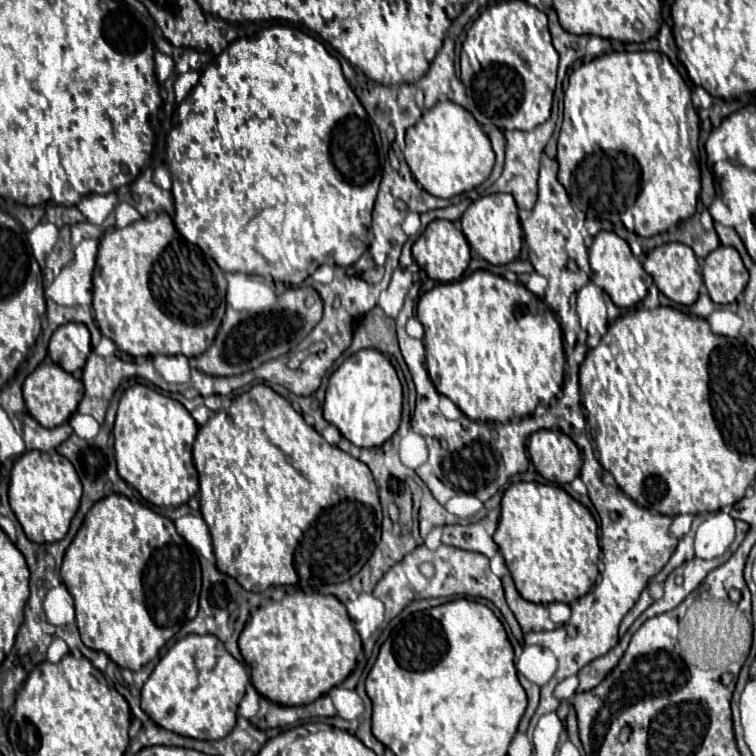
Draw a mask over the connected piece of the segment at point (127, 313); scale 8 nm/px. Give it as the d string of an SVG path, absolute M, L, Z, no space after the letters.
M159 213L155 219L139 219L123 229L111 227L99 241L97 265L93 275L93 313L97 327L115 345L133 355L201 355L221 325L225 315L225 273L215 265L213 259L205 257L203 251L189 243L173 225L167 213Z

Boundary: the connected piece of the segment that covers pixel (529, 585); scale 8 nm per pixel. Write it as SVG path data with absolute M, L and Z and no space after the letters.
M511 483L501 499L499 527L493 535L523 599L535 603L571 603L595 583L599 537L591 511L565 489L549 483Z

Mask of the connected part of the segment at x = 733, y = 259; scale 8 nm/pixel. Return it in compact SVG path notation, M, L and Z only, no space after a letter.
M719 247L707 255L703 265L703 281L713 303L729 305L743 293L749 273L733 247Z

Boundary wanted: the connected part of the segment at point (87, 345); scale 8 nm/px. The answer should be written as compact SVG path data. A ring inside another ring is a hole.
M61 325L49 341L49 357L67 373L83 369L91 353L91 337L85 325Z

